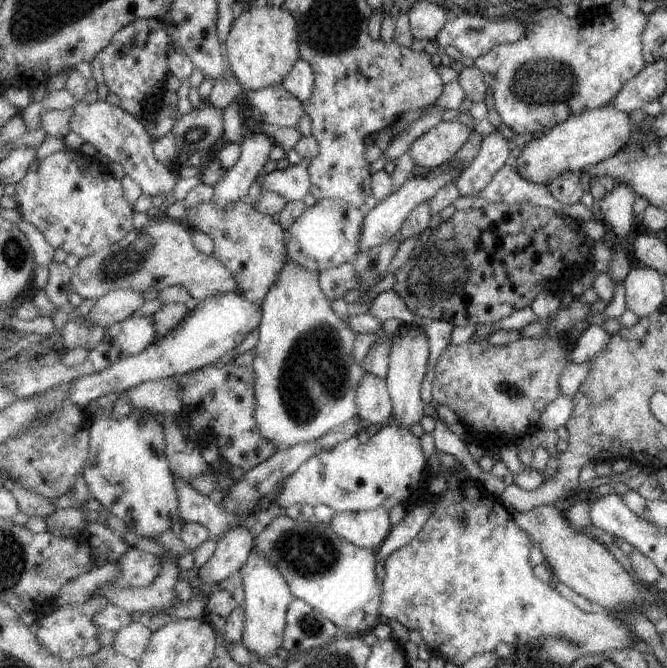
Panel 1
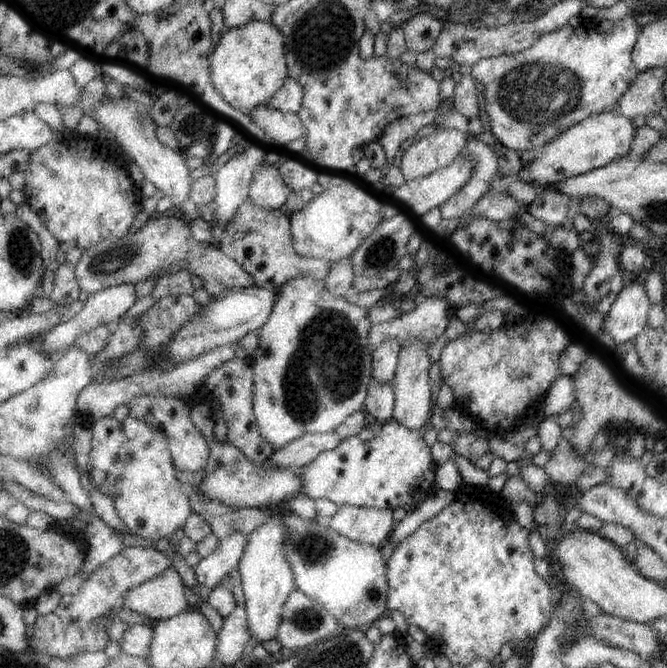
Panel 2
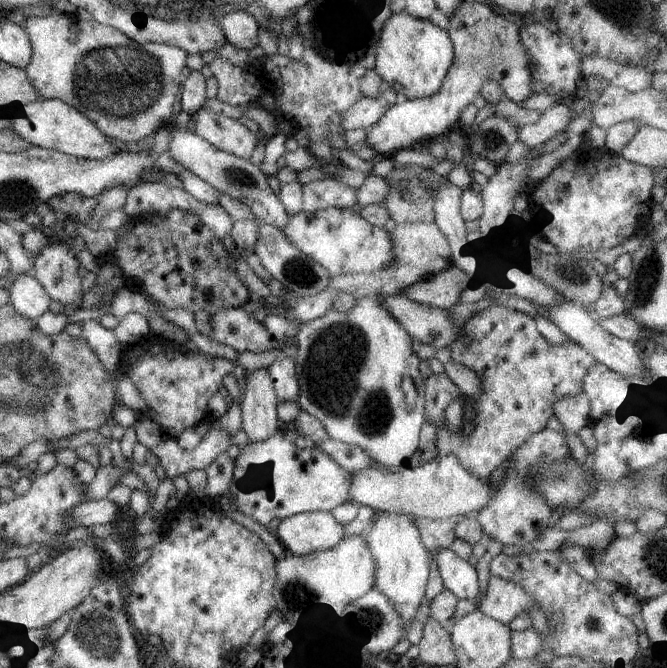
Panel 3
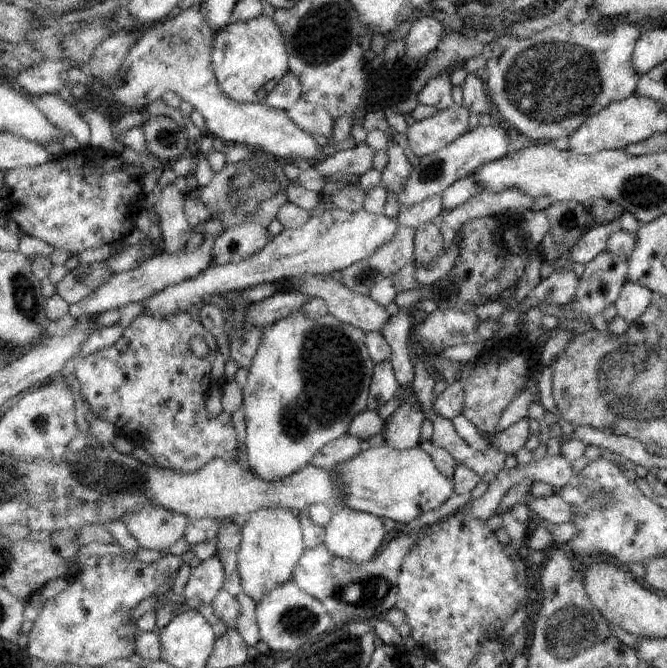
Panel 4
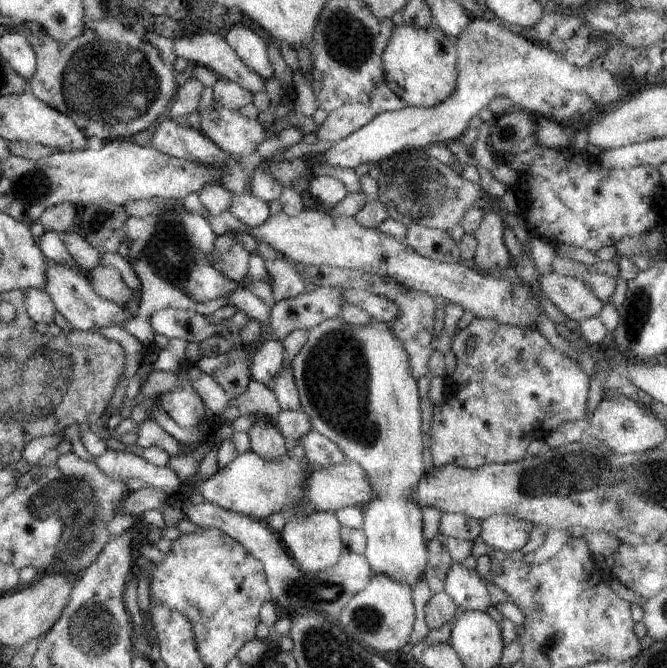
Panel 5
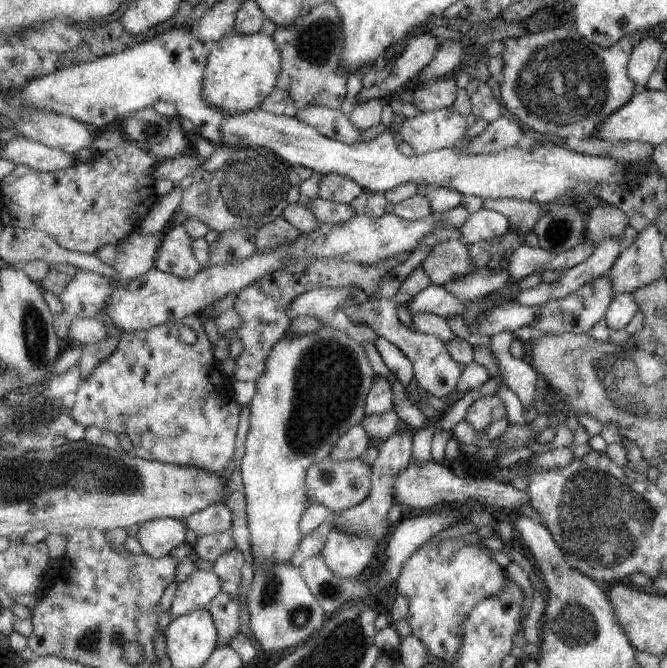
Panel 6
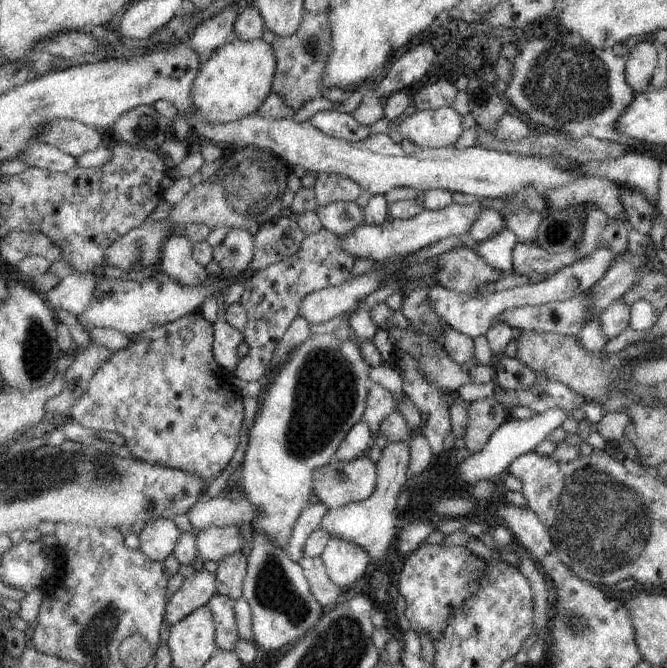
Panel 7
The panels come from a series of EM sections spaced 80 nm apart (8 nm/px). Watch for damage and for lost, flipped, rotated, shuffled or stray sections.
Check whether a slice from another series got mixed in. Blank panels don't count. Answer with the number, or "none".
none

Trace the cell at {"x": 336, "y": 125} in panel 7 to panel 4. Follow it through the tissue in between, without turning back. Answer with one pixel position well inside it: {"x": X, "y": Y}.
{"x": 316, "y": 120}

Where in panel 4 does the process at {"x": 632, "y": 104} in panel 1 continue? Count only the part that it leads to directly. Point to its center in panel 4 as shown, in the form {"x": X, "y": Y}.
{"x": 664, "y": 83}

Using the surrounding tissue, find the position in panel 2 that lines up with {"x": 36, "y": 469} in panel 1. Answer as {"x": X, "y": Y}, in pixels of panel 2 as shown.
{"x": 39, "y": 465}

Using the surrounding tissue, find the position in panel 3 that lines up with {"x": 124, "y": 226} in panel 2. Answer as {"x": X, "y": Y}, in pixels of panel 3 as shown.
{"x": 548, "y": 236}

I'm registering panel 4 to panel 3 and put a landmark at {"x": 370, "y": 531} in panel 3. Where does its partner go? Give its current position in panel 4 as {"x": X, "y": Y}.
{"x": 296, "y": 531}

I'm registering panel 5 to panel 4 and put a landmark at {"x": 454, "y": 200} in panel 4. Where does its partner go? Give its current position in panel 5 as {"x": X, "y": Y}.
{"x": 212, "y": 200}

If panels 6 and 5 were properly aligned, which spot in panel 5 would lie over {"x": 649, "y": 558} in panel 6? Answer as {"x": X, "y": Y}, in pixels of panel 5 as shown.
{"x": 17, "y": 558}

